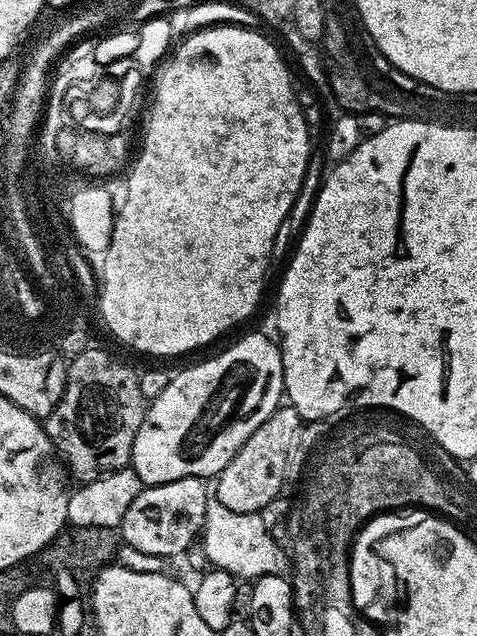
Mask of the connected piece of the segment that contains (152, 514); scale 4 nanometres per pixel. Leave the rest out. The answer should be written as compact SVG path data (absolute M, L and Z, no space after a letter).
M185 476L176 482L143 487L142 492L132 498L132 506L128 506L122 519L121 543L146 556L183 555L199 539L204 526L208 499L206 484L205 479Z

